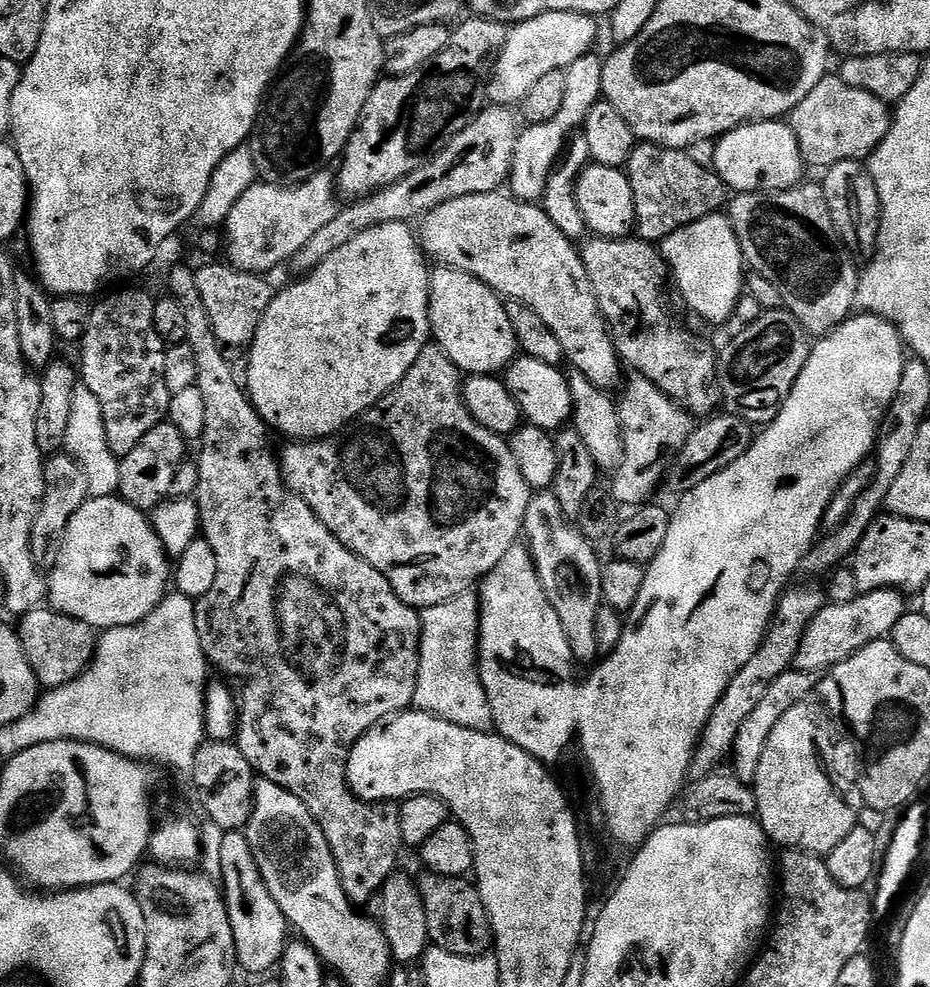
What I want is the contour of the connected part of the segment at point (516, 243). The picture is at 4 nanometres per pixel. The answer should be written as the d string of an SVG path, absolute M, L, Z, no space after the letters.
M503 191L486 194L470 194L462 198L454 198L450 202L442 202L437 208L424 213L418 224L418 239L421 248L433 261L441 265L457 268L490 286L508 300L526 302L554 330L558 342L562 342L564 354L572 368L590 378L594 386L605 390L620 380L622 361L612 341L612 332L608 328L606 318L598 306L598 298L594 294L594 286L590 282L590 274L580 257L581 249L575 248L573 237L567 236L550 218L546 218L543 207L539 203L517 200Z

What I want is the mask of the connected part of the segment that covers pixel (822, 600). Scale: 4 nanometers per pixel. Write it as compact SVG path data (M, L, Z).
M816 582L808 583L812 584L793 583L784 589L779 602L776 603L776 612L768 624L768 631L764 633L764 641L758 646L754 658L750 658L750 662L746 662L746 666L742 666L742 670L738 670L738 674L734 674L734 678L722 694L718 706L714 706L704 727L704 732L700 735L700 743L696 745L696 755L692 757L690 772L693 777L705 776L707 772L723 765L731 757L734 738L738 738L738 730L742 730L742 722L746 722L746 718L752 713L754 706L758 706L758 702L762 702L762 694L766 694L766 690L770 690L770 682L774 682L774 678L778 678L795 665L798 646L802 646L802 634L806 634L806 626L810 626L812 619L822 611L826 603L825 589L821 585L819 588Z

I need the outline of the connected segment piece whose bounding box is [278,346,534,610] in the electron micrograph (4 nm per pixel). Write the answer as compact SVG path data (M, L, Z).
M429 346L418 354L418 362L410 366L410 370L378 401L376 406L363 412L358 419L333 432L331 436L321 436L319 440L302 440L288 442L284 453L279 453L280 472L288 483L288 488L298 493L318 514L320 521L336 535L338 540L346 545L354 554L358 554L374 570L378 570L394 586L394 594L402 598L412 608L423 610L430 606L438 606L438 602L446 602L450 598L472 592L484 577L502 562L506 550L510 550L521 539L526 518L526 506L530 506L530 498L534 494L532 487L522 478L522 470L518 470L518 462L514 462L512 445L505 437L486 430L470 414L464 405L464 390L462 387L462 373L456 363L451 360L438 346Z

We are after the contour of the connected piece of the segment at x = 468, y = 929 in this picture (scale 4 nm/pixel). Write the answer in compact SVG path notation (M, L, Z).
M425 871L418 883L422 894L422 906L426 906L426 930L428 939L433 945L446 950L455 956L482 956L493 947L492 923L488 920L488 911L482 906L482 898L478 894L475 883L463 876L439 876Z

